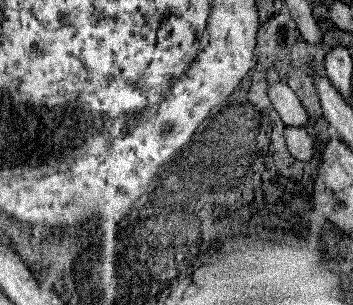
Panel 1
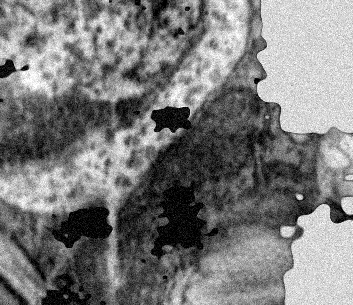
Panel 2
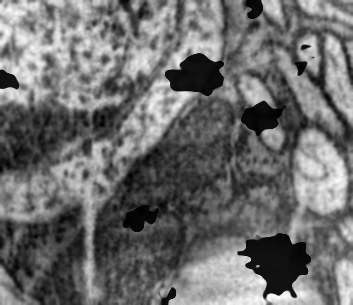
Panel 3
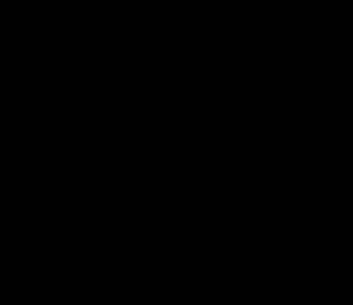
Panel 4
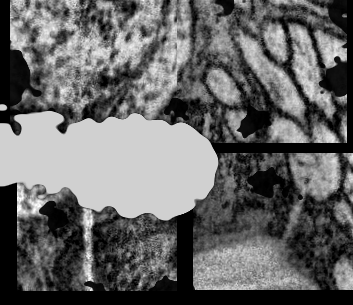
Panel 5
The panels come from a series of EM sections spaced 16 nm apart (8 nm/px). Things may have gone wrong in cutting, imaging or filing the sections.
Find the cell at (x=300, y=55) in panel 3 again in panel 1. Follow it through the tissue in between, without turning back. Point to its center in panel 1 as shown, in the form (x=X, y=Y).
(x=339, y=62)

